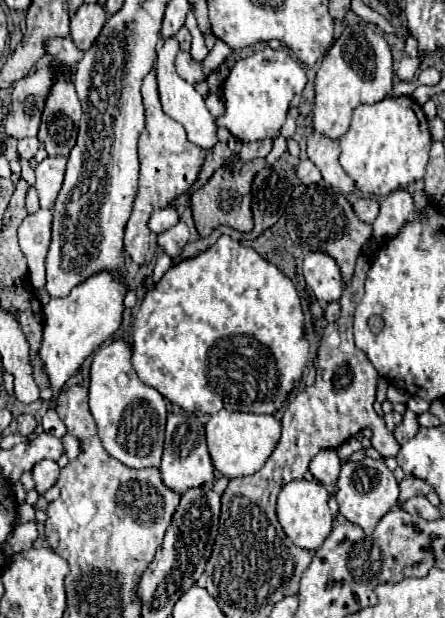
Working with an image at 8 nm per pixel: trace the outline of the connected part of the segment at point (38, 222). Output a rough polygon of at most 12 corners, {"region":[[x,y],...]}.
{"region":[[52,212],[28,214],[18,242],[30,282],[44,288]]}

